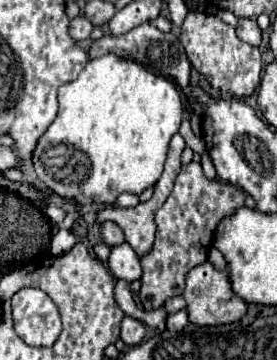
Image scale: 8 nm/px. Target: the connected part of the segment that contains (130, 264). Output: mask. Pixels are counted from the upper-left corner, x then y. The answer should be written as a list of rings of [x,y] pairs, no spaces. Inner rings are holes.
[[[128,243],[112,247],[110,257],[108,257],[108,267],[110,267],[110,271],[112,271],[112,275],[116,279],[124,279],[128,283],[142,277],[140,259],[138,259],[136,251]]]

